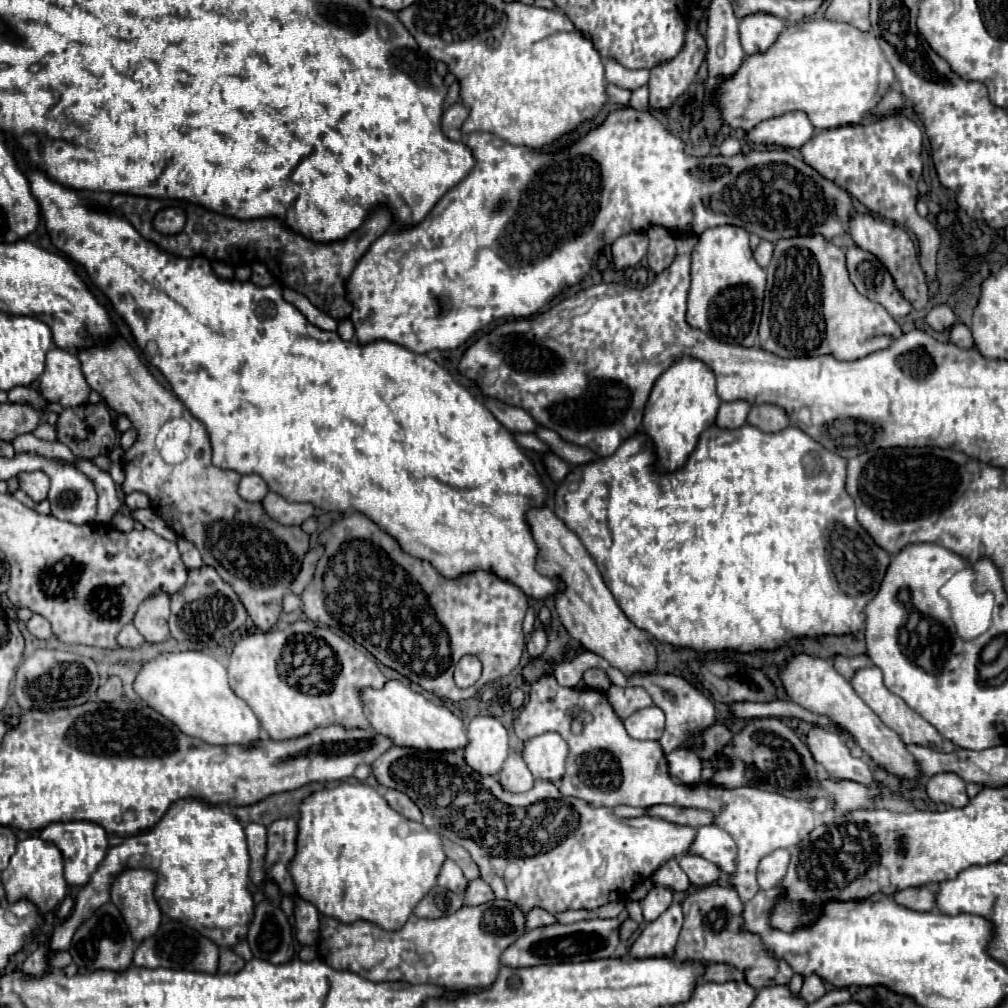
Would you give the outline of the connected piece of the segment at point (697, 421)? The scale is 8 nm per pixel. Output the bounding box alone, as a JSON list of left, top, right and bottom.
[642,356,720,472]

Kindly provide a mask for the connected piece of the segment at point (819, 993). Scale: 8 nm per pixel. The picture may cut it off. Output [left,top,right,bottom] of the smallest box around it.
[800,976,826,1004]

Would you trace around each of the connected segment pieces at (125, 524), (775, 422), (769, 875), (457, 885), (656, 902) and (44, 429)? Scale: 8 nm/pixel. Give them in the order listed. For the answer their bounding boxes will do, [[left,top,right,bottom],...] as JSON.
[[112,514,134,532],[748,404,790,432],[758,848,790,890],[438,860,468,894],[640,886,672,922],[32,422,56,442]]

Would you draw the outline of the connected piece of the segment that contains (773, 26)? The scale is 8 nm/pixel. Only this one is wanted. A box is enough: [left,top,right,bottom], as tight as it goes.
[740,12,786,54]

